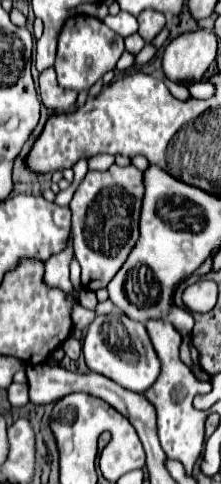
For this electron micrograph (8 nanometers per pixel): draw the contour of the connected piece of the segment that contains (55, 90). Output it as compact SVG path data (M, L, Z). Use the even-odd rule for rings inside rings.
M53 67L45 69L39 75L39 93L41 93L41 101L45 103L45 107L53 111L67 111L77 101L77 91L69 91L57 83Z

